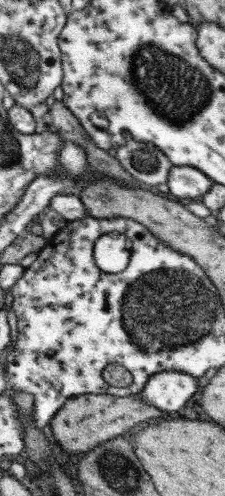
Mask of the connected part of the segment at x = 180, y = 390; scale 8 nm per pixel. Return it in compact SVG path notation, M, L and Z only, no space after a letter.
M169 370L151 376L136 396L148 406L170 413L179 412L179 408L183 408L195 392L197 378Z

